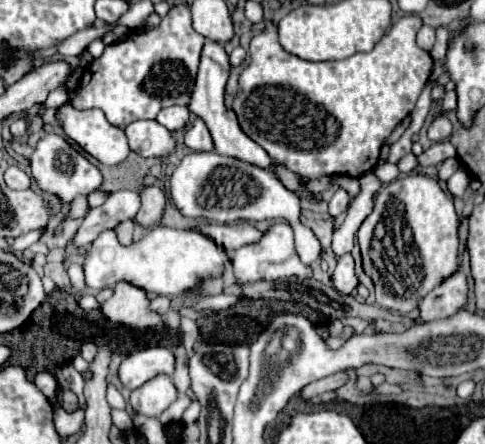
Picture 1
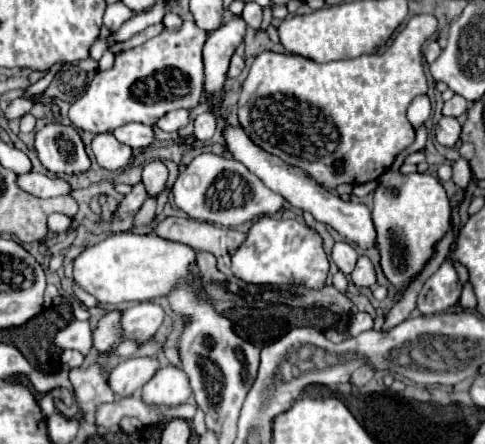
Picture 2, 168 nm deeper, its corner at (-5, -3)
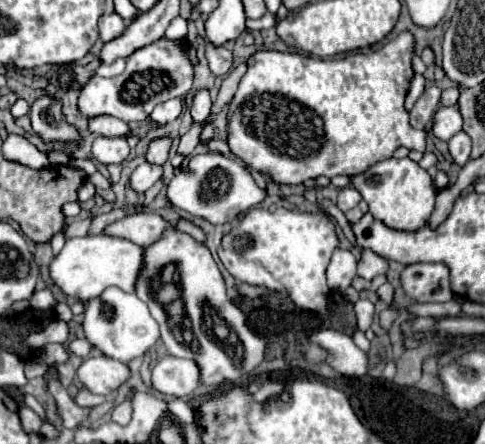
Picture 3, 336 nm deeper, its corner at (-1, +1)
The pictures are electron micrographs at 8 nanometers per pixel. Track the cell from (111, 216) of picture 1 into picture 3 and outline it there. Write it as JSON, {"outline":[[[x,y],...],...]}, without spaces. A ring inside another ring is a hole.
{"outline":[[[142,162],[130,176],[130,188],[134,192],[146,192],[158,178],[162,176],[162,168],[160,166],[154,166],[154,164],[148,164],[148,162]]]}

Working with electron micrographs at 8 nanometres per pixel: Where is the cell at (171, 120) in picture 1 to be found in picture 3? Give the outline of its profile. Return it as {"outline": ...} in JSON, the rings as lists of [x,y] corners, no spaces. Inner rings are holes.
{"outline":[[[172,98],[172,100],[166,100],[162,104],[158,104],[154,108],[154,112],[150,114],[150,118],[156,122],[156,124],[168,124],[168,122],[174,122],[178,116],[182,114],[182,102],[180,98]]]}

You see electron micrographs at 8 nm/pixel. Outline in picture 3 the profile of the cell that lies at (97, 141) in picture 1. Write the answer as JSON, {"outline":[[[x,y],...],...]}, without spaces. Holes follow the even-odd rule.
{"outline":[[[98,136],[94,140],[92,146],[92,154],[98,162],[102,164],[120,164],[128,158],[130,146],[126,142],[126,138],[106,138],[106,136]]]}

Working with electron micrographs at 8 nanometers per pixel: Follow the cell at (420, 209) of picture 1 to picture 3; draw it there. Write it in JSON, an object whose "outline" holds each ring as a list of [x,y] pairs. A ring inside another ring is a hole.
{"outline":[[[388,158],[384,162],[378,162],[366,172],[352,176],[352,184],[368,202],[370,214],[392,230],[416,232],[428,224],[434,212],[434,202],[436,202],[434,180],[424,168],[420,168],[410,158],[402,158],[402,160]]]}

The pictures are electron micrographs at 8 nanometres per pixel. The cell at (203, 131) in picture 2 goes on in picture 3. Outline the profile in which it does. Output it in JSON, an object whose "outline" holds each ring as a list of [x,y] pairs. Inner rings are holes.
{"outline":[[[200,90],[194,94],[192,98],[192,106],[190,106],[190,114],[192,114],[192,120],[196,124],[208,120],[210,116],[210,108],[212,108],[212,102],[210,102],[210,94],[208,90]]]}

